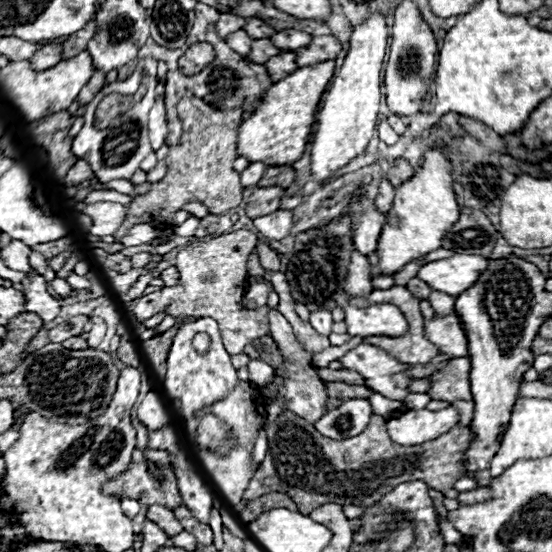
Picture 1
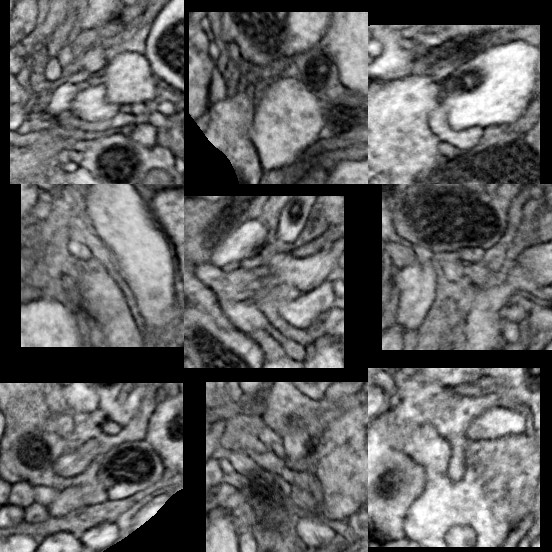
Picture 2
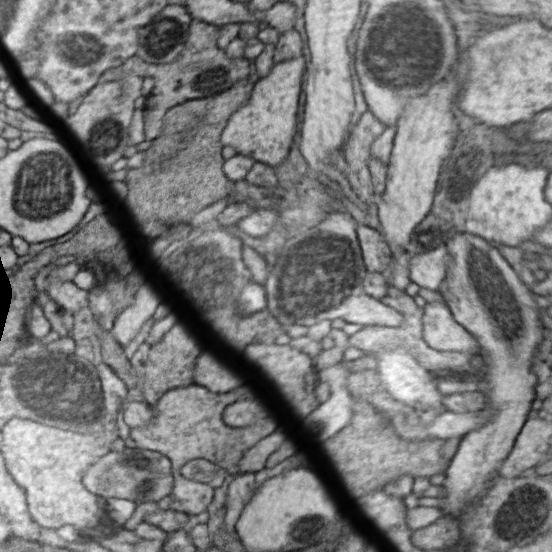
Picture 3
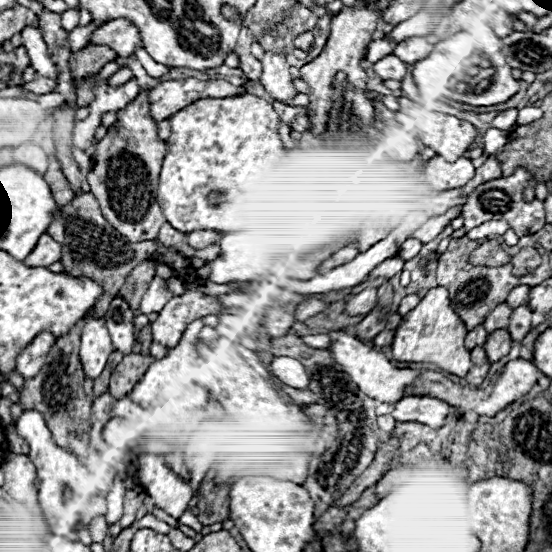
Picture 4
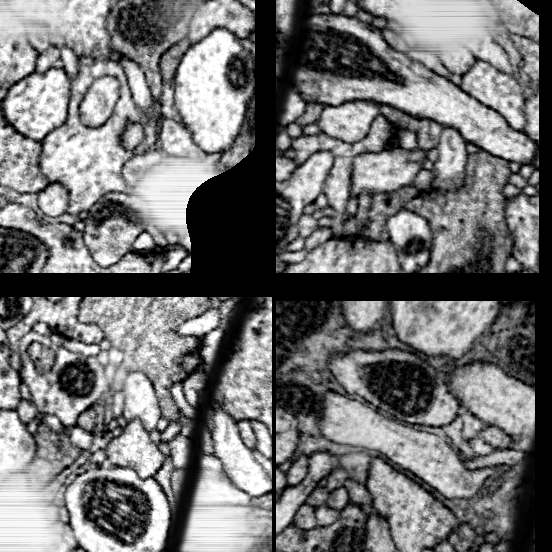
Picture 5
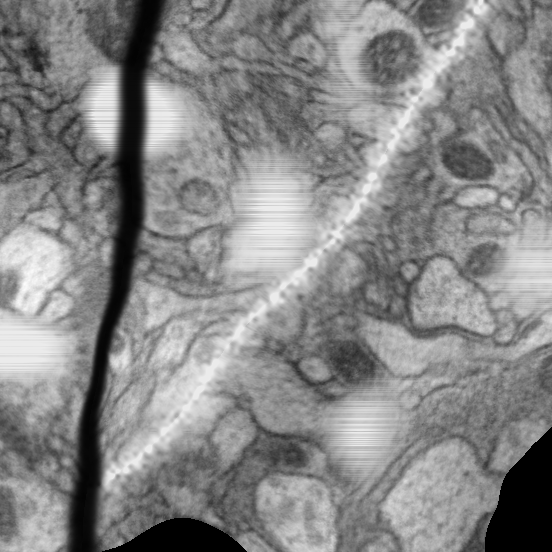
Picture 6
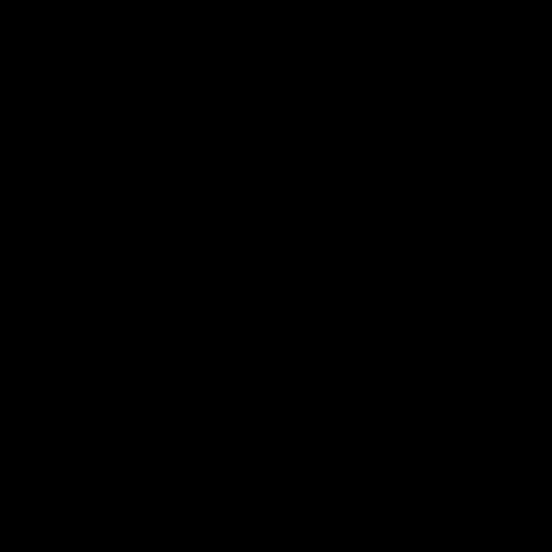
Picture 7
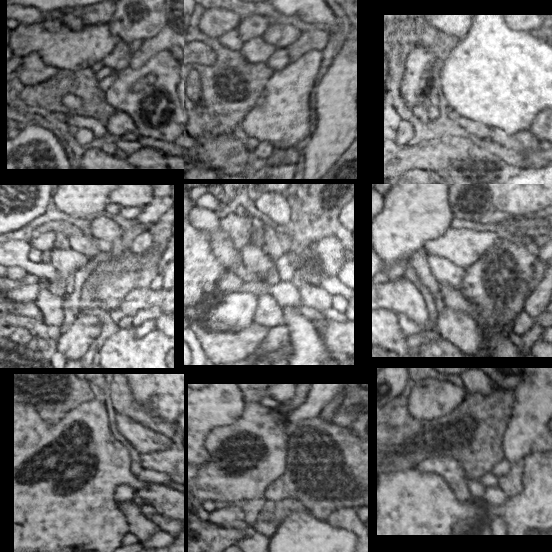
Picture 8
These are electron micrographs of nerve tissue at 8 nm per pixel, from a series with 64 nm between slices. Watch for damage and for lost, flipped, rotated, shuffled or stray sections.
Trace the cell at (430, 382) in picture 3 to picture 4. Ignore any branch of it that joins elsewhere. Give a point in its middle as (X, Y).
(166, 330)

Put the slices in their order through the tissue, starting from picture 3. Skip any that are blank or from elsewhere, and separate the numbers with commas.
3, 5, 1, 2, 8, 6, 4

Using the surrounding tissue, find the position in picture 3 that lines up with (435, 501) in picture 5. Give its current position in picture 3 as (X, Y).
(288, 137)

